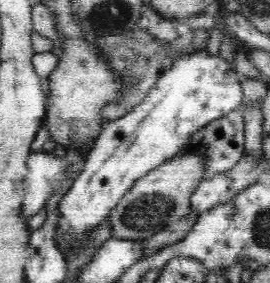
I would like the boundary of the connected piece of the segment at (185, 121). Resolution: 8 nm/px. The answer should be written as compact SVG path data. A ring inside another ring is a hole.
M203 50L189 56L173 56L166 72L155 82L145 98L121 118L113 120L101 132L101 144L93 148L84 170L76 182L68 184L71 190L57 199L56 228L71 235L86 233L91 227L111 216L122 196L136 180L165 161L186 152L193 133L217 120L241 104L242 85L237 74L225 60L209 56Z

